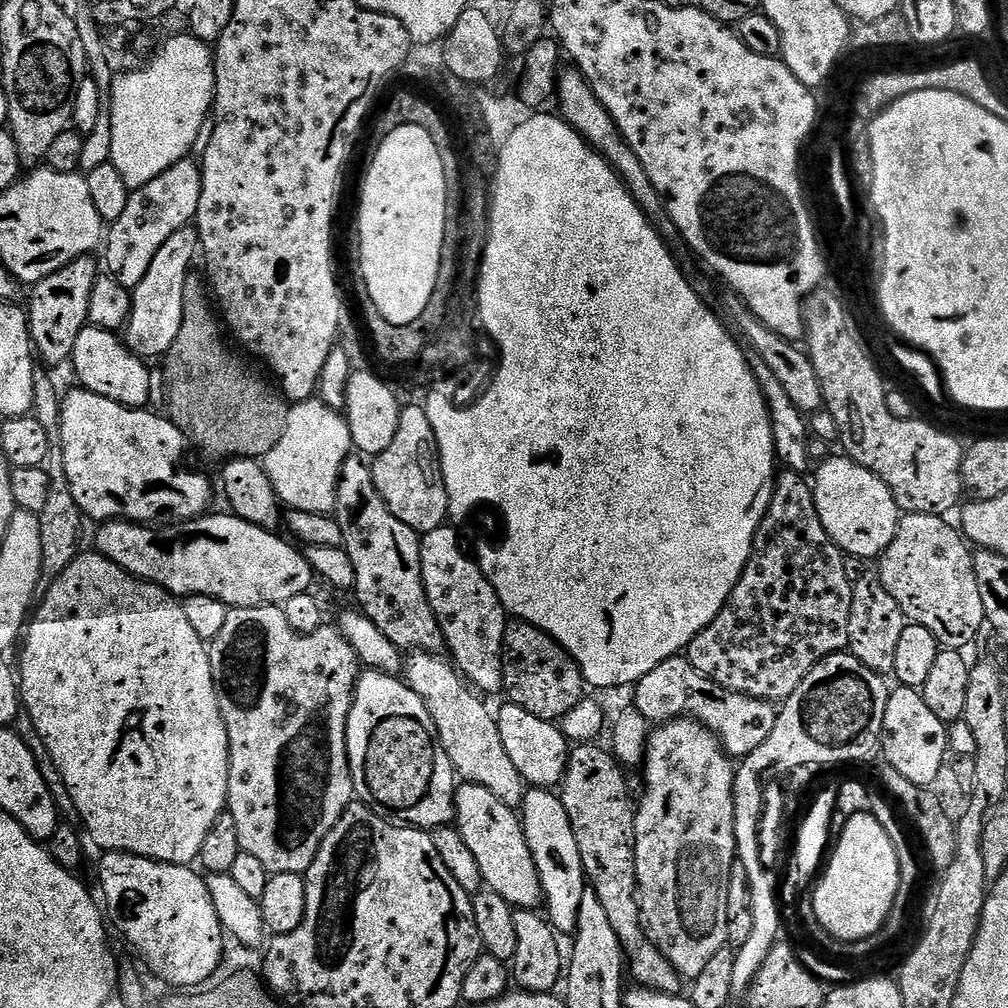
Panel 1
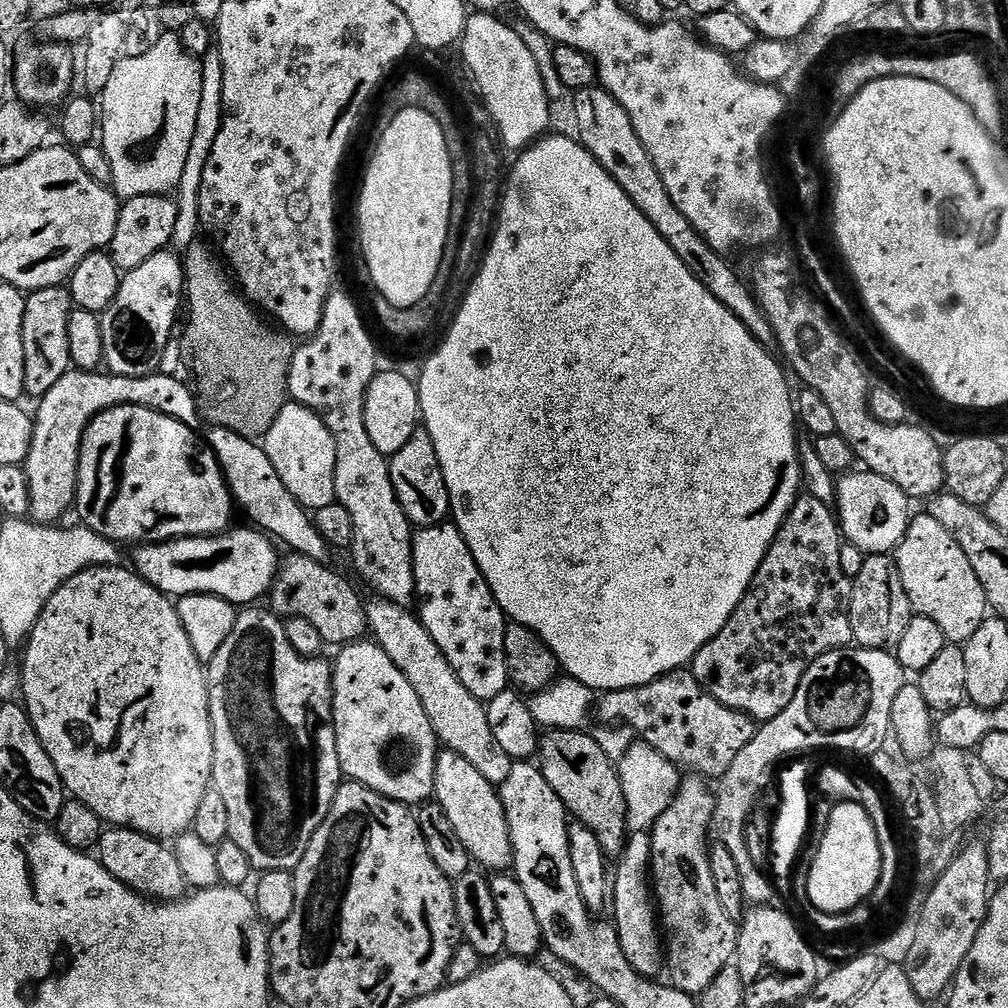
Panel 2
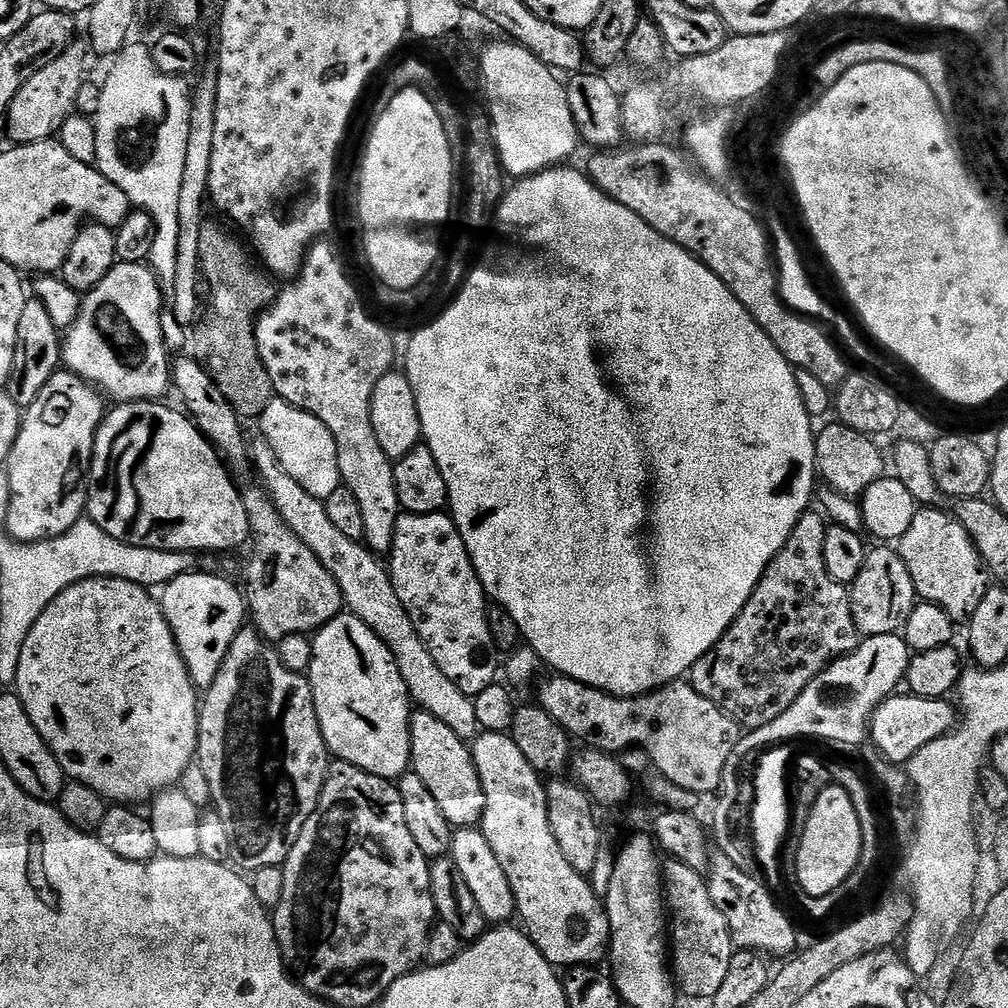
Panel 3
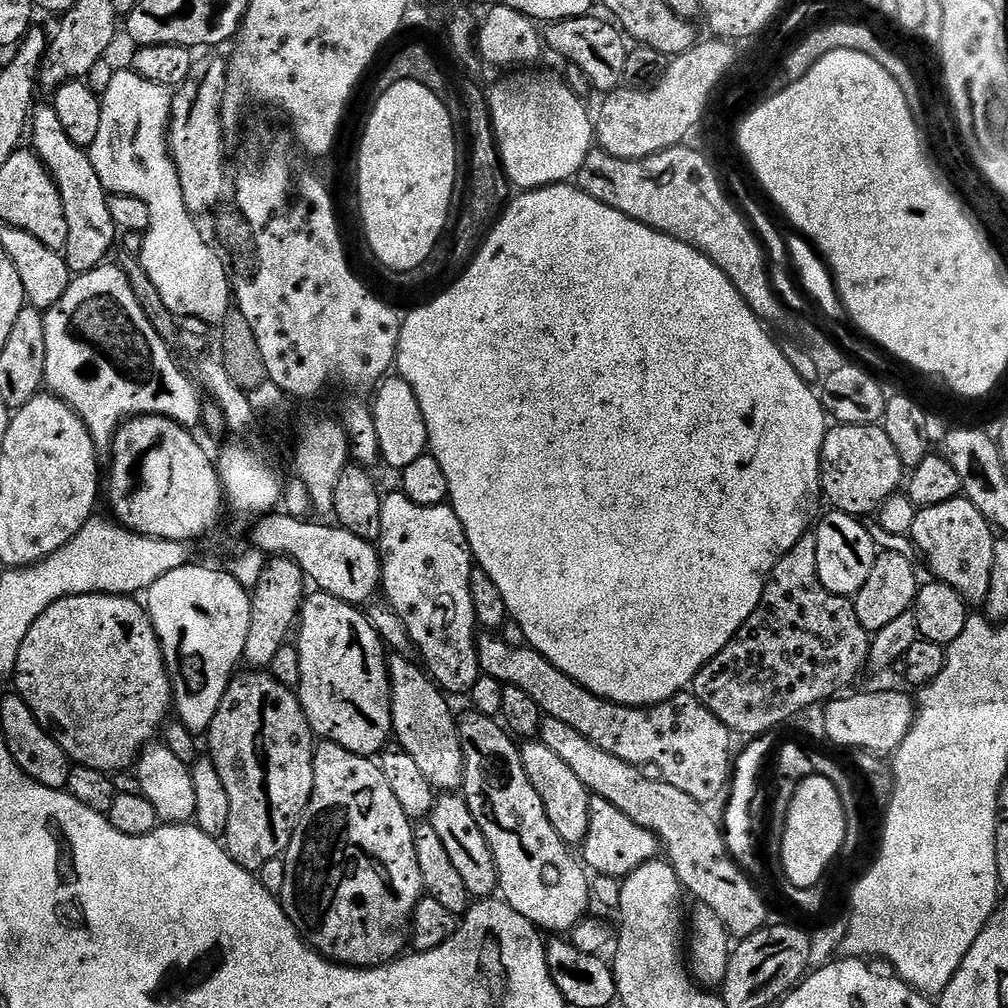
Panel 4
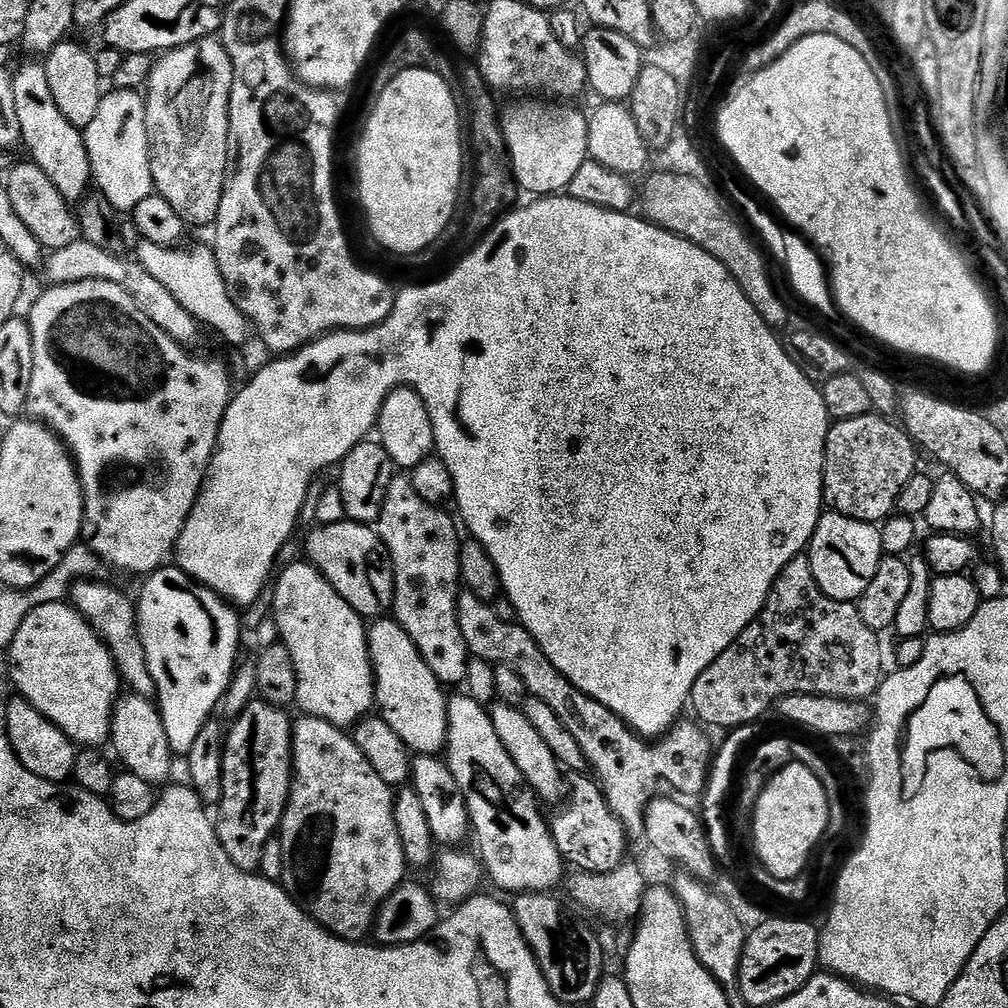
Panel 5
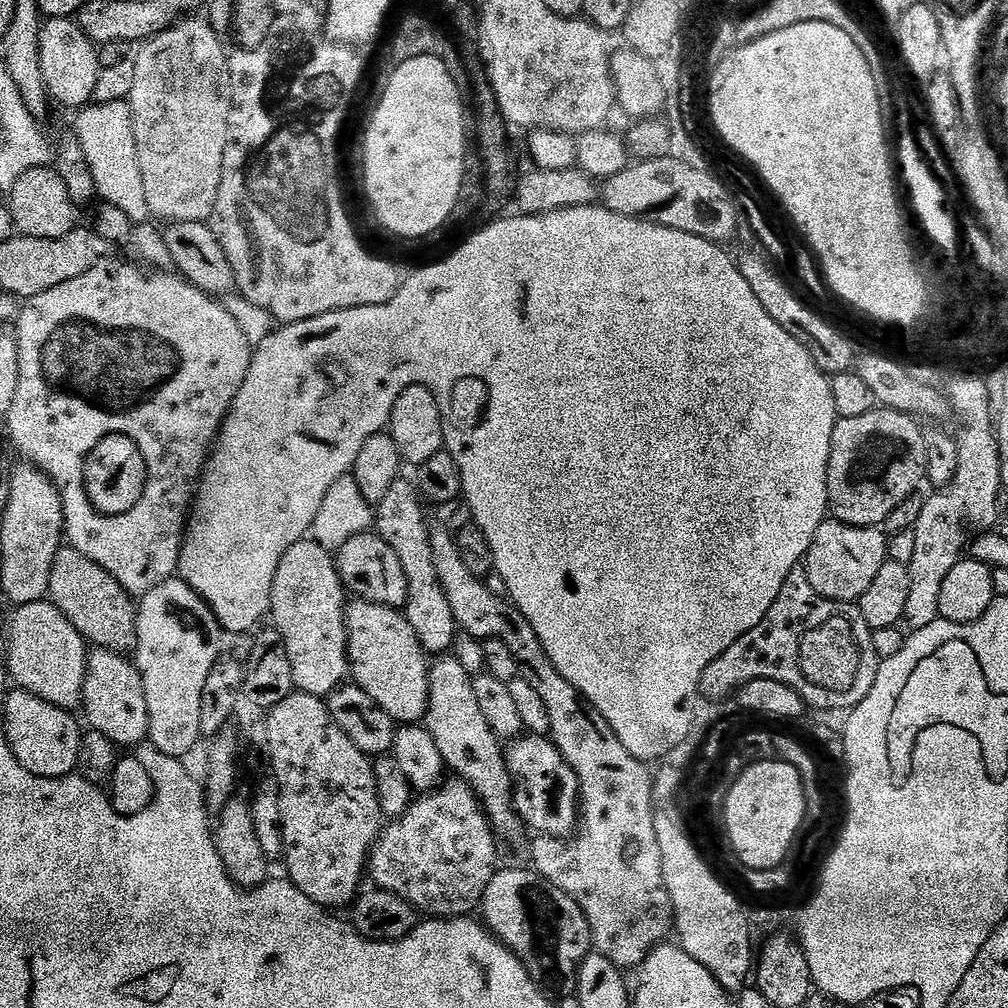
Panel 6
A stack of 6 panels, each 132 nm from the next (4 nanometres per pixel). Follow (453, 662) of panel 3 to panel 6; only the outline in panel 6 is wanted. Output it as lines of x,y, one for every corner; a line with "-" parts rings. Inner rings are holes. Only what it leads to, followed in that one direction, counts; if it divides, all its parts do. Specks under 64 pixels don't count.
411,479
396,480
394,486
390,486
386,498
382,498
382,502
375,505
374,528
392,547
394,554
398,554
402,570
406,570
408,597
402,609
404,617
408,619
410,626
414,626
414,634
418,634
418,642
423,646
425,653
444,654
456,641
458,625
454,618
454,610
450,610
450,602
446,602
446,590
442,590
438,570
434,570
430,524
424,521
423,506
425,507

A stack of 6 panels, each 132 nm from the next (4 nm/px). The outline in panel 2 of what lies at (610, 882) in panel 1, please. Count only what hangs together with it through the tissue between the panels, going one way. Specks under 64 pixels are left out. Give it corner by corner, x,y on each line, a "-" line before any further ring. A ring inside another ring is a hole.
584,730
545,731
538,749
538,767
546,782
550,782
550,790
562,798
569,817
594,832
594,838
598,838
598,846
602,846
605,856
619,857
630,835
626,799
617,765
606,758
606,750
598,746
595,735

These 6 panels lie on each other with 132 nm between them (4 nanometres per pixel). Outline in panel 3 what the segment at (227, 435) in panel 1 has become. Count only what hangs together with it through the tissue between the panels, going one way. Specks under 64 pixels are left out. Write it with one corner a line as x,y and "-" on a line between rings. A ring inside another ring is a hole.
205,222
202,226
202,234
198,234
200,270
203,283
206,285
206,294
208,290
208,309
205,312
203,309
202,319
195,325
197,328
194,356
199,360
200,365
208,371
210,378
214,378
218,390
222,390
222,394
226,394
226,402
230,402
230,406
234,406
234,410
239,416
259,418
269,402
274,399
274,393
270,374
266,374
266,366
258,354
256,318
276,299
278,288
277,285
272,285
273,277
266,274
265,269
257,263
253,253
246,247
245,241
240,240
235,240
222,225
212,224
212,222

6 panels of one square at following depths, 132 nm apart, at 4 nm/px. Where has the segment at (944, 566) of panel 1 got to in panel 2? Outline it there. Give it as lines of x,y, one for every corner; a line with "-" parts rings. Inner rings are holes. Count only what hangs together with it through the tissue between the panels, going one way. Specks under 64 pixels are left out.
927,514
913,515
894,559
915,615
930,618
930,622
941,628
947,643
962,646
974,638
974,630
990,615
988,599
982,582
978,582
978,574
974,574
974,566
970,566
970,558
962,554
962,546
954,542
950,530

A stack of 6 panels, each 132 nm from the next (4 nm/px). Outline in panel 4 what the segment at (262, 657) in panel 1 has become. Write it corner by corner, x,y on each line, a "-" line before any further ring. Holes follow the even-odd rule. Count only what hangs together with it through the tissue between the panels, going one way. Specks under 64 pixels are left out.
248,670
245,673
245,676
233,675
218,706
218,714
214,714
214,722
208,727
206,739
207,755
214,762
230,802
230,822
226,822
222,843
238,866
256,874
270,858
283,857
296,823
306,810
312,793
314,733
300,705
299,695
293,689
282,686
267,671

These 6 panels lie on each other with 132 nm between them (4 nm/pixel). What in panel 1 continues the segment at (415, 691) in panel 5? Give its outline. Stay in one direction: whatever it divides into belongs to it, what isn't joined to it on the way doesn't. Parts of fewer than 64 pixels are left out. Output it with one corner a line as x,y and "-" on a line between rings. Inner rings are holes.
467,782
456,789
455,827
460,829
466,846
474,850
483,883
502,896
513,909
536,910
541,907
544,891
526,842
526,834
517,809
506,806
486,786

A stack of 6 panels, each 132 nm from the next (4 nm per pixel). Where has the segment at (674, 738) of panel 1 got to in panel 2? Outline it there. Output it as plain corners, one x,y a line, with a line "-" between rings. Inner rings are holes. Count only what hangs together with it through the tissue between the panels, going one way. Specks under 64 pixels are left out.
688,774
681,779
680,788
677,791
672,804
666,810
657,822
650,829
652,838
652,866
650,869
650,883
654,889
654,903
658,909
658,920
662,925
662,940
666,945
666,976
670,981
672,987
682,990
688,996
693,998
699,997
701,992
706,990
706,986
710,986
710,982
714,982
714,978
722,972
726,967
729,967
736,959
736,938
738,935
737,921
730,918
730,914
726,914
726,910
722,910
722,902
718,902
718,886
714,884
714,870
710,866
710,858
708,853
710,851
710,839
708,840
708,832
710,836
710,829
713,827
712,815
716,809
716,798
713,789
708,788
709,781
705,777
695,774

